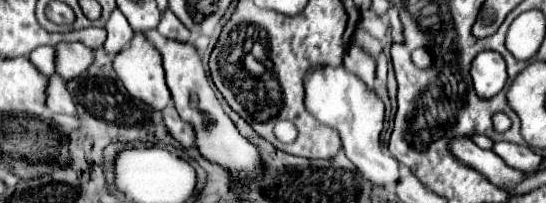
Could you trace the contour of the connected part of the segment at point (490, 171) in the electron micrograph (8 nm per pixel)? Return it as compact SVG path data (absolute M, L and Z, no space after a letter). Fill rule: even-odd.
M469 137L451 139L449 149L461 163L479 171L483 177L487 177L497 187L513 187L525 177L521 171L507 167L505 161L497 157L493 151L479 149Z

